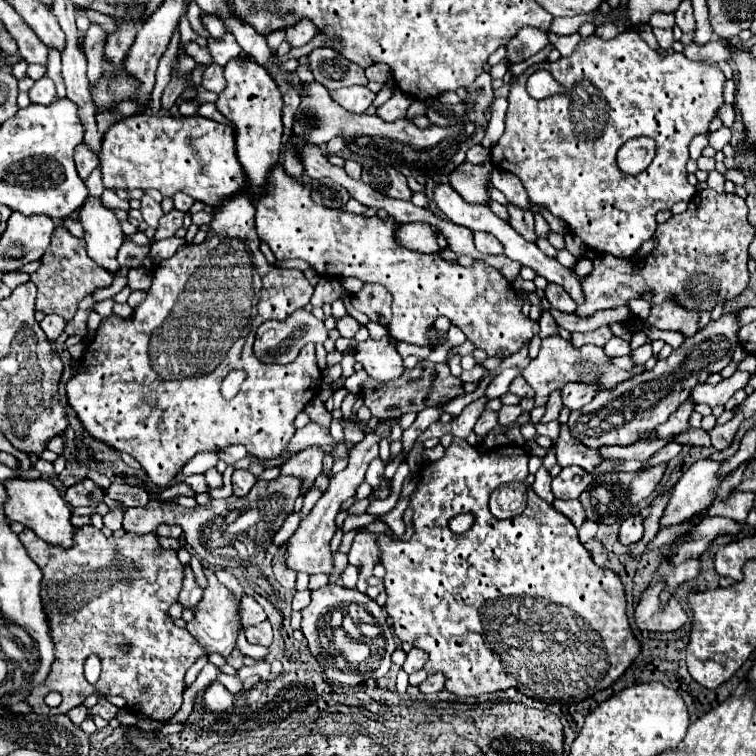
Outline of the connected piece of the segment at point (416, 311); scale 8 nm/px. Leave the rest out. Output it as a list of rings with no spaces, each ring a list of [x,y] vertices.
[[[279,164],[273,168],[267,192],[257,204],[255,226],[259,240],[273,250],[277,260],[301,258],[307,260],[319,276],[355,276],[363,282],[385,286],[393,294],[393,318],[387,328],[397,340],[425,346],[425,332],[433,326],[437,316],[447,316],[465,332],[467,340],[477,348],[483,348],[487,356],[495,356],[499,350],[505,352],[505,356],[511,356],[523,342],[539,334],[539,324],[523,316],[523,300],[495,268],[479,260],[471,268],[463,268],[445,262],[439,254],[405,250],[395,244],[395,220],[381,220],[377,216],[367,218],[347,210],[317,206],[311,200],[309,186],[291,180]]]

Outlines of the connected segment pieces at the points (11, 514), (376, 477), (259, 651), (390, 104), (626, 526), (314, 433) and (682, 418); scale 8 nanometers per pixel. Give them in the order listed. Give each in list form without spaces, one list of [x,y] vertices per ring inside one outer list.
[[[11,478],[5,482],[7,488],[7,502],[5,502],[5,514],[9,520],[21,522],[23,526],[31,528],[35,534],[39,534],[49,544],[59,546],[71,546],[71,536],[75,528],[69,524],[71,510],[69,504],[61,498],[59,490],[43,478],[37,480],[23,480],[23,478]]]
[[[375,458],[369,468],[367,468],[367,476],[365,476],[365,482],[371,486],[371,488],[377,488],[383,480],[383,468],[385,468],[385,462],[381,458]]]
[[[244,629],[239,630],[235,646],[244,656],[260,659],[267,654],[268,647],[249,644],[244,636]]]
[[[397,90],[391,100],[387,100],[383,106],[377,108],[377,116],[381,120],[385,120],[385,122],[401,120],[401,118],[405,118],[405,112],[407,112],[409,104],[411,104],[411,98],[407,94],[403,94],[403,92]]]
[[[635,514],[635,516],[625,518],[621,522],[621,528],[619,528],[619,540],[623,544],[639,542],[643,538],[643,522],[645,522],[645,518],[641,514]]]
[[[309,422],[305,428],[297,430],[295,436],[291,438],[291,444],[283,450],[283,454],[275,460],[265,460],[267,466],[281,466],[289,456],[293,456],[295,452],[309,448],[309,446],[327,446],[331,444],[331,438],[327,434],[327,430],[323,430],[321,426],[317,426],[315,422]]]
[[[691,400],[683,402],[683,404],[677,408],[677,412],[669,416],[669,420],[667,420],[665,424],[661,424],[659,428],[655,428],[653,436],[647,438],[647,442],[651,442],[653,438],[657,438],[657,440],[665,440],[665,438],[671,438],[671,436],[675,436],[675,434],[685,432],[685,430],[689,428],[689,414],[691,414],[691,412],[693,412]]]

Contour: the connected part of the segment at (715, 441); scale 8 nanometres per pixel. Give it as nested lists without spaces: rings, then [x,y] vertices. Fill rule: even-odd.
[[[737,412],[729,422],[721,424],[721,426],[715,426],[715,428],[709,432],[709,436],[711,436],[711,444],[713,444],[715,448],[719,448],[719,450],[727,448],[727,446],[731,444],[733,436],[735,436],[739,424],[743,422],[743,418],[745,418],[743,412]]]

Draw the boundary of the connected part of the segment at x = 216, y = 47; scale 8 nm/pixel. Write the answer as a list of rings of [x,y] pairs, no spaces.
[[[225,32],[219,40],[209,38],[207,40],[207,48],[211,52],[213,62],[217,62],[221,66],[225,66],[227,60],[231,60],[231,58],[235,58],[235,56],[239,56],[243,52],[239,48],[239,44],[235,44],[235,36],[231,36],[231,32]]]

